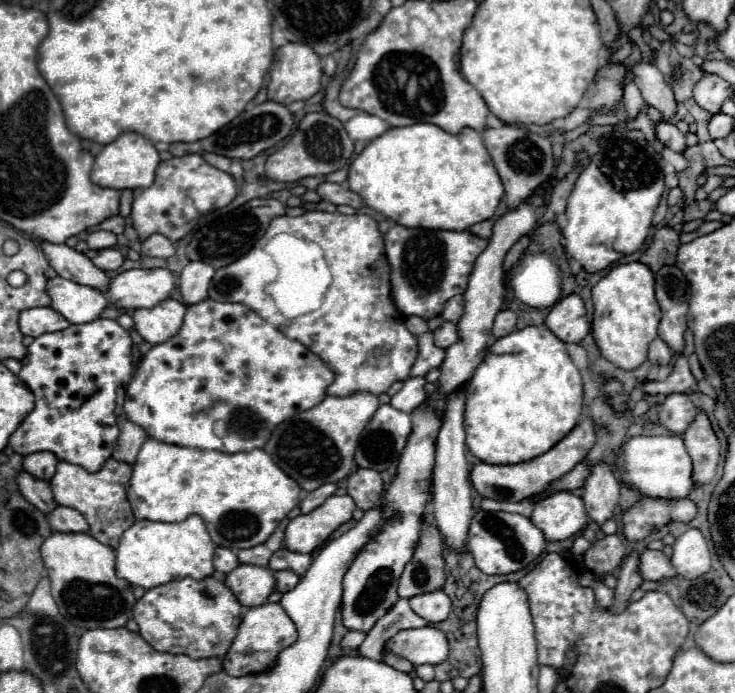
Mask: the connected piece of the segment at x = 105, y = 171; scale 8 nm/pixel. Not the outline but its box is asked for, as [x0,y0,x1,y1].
[92,132,160,190]

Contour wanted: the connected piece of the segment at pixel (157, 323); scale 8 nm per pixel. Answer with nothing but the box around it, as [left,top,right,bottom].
[132,298,186,344]

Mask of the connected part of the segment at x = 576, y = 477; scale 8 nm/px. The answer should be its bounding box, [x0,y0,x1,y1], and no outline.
[548,464,588,492]

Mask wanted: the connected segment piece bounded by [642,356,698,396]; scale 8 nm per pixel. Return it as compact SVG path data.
M678 356L676 364L674 364L674 372L668 376L668 380L664 382L644 382L642 390L648 394L672 394L672 392L696 392L698 390L698 382L692 376L690 368L688 368L688 360L684 356Z

